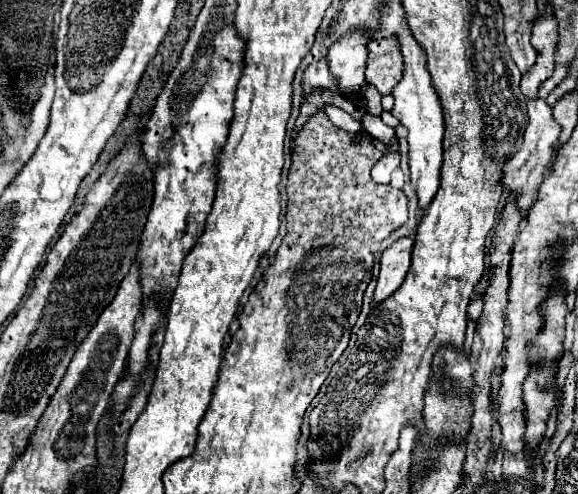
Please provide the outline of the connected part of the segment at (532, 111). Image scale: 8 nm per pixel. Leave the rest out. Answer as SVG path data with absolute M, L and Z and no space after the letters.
M535 98L535 102L527 100L527 112L529 112L529 126L525 130L523 146L503 168L503 184L507 186L509 196L515 196L515 204L523 216L527 216L527 210L537 202L537 190L551 172L551 166L555 162L553 148L555 142L559 142L559 134L561 134L561 126L553 120L553 112L545 100L541 98Z

